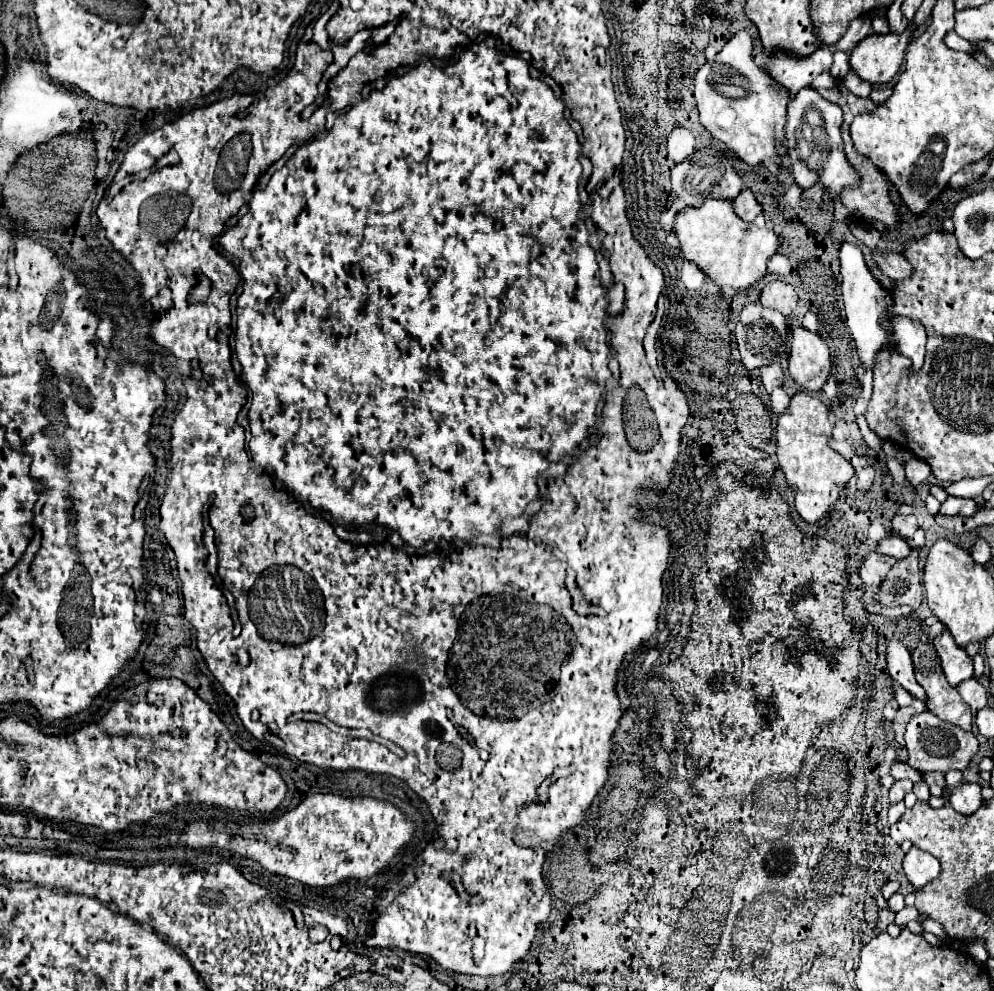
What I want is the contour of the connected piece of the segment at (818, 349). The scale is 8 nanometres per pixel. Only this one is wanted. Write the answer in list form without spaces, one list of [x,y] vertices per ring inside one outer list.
[[[804,327],[792,331],[792,351],[788,359],[788,371],[796,383],[806,391],[820,391],[830,377],[832,361],[830,347],[818,335]]]

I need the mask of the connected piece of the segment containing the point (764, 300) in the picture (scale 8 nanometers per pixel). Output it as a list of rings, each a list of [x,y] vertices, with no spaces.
[[[770,281],[768,285],[764,285],[764,293],[760,297],[760,303],[764,307],[776,309],[788,317],[794,311],[798,297],[796,297],[796,291],[792,285],[782,283],[782,281]]]

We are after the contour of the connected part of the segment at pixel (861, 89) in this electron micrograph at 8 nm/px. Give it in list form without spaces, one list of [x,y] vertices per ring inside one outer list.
[[[850,71],[850,73],[842,79],[842,83],[844,83],[844,87],[846,87],[850,93],[860,95],[860,97],[868,97],[870,91],[872,91],[872,85],[870,85],[868,81],[860,79],[854,71]]]

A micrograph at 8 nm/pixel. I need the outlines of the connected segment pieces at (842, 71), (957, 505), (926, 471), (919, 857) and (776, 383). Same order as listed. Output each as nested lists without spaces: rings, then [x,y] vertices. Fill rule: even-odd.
[[[844,51],[836,53],[834,65],[832,65],[832,69],[830,69],[830,75],[836,77],[836,79],[842,79],[848,71],[850,71],[850,53],[844,53]]]
[[[948,497],[940,507],[940,513],[960,515],[960,517],[970,517],[976,511],[978,511],[978,503],[974,499],[962,499],[962,497]]]
[[[908,461],[906,463],[906,479],[918,487],[920,483],[924,483],[924,479],[930,475],[930,467],[924,465],[924,461]]]
[[[912,847],[902,861],[902,871],[914,887],[924,887],[926,883],[934,881],[940,875],[940,869],[940,861],[918,847]]]
[[[768,365],[768,367],[762,367],[762,383],[766,387],[782,387],[784,383],[784,371],[780,365]]]

